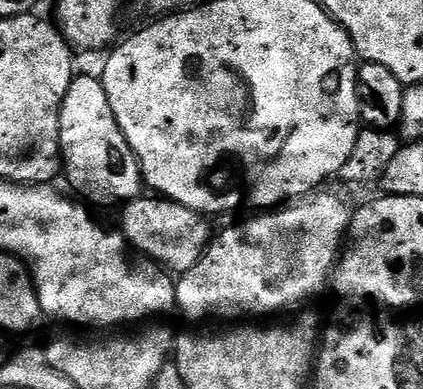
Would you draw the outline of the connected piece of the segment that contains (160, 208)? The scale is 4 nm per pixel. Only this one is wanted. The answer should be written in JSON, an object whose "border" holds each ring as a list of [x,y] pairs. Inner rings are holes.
{"border":[[[137,197],[129,199],[123,204],[124,212],[120,215],[119,226],[124,237],[139,252],[145,253],[149,258],[156,260],[165,268],[177,267],[177,272],[183,273],[196,264],[204,248],[213,238],[214,231],[208,228],[209,220],[201,212],[173,199],[152,197],[144,199]]]}

